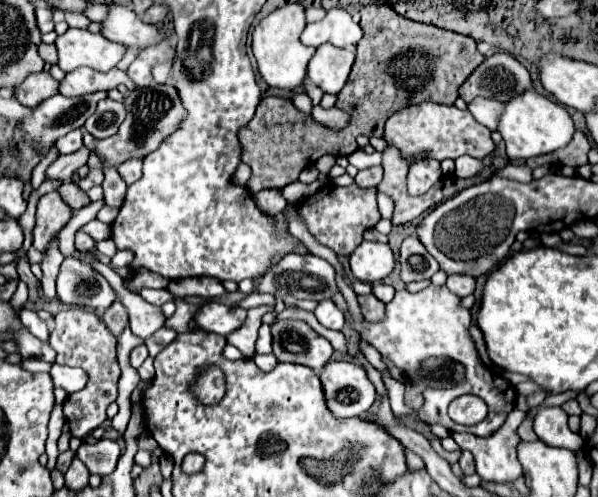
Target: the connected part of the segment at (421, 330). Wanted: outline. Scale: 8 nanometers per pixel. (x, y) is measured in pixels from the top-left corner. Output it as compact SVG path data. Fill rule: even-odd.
M431 284L429 288L425 288L421 292L415 292L415 294L411 294L409 290L397 292L393 302L387 304L385 320L379 322L379 324L357 322L349 314L347 304L345 304L341 294L335 294L333 302L345 312L345 318L351 320L353 328L361 334L361 338L365 338L371 346L375 346L393 364L397 364L407 376L411 376L411 374L415 376L417 370L419 370L419 364L429 356L447 356L447 358L457 360L465 366L465 382L461 382L453 388L427 388L423 392L424 403L417 410L421 422L441 424L449 432L471 432L475 436L491 436L505 422L507 414L513 410L513 400L516 400L515 387L501 376L495 376L495 382L493 382L493 372L481 362L481 358L477 354L477 348L475 348L475 342L469 334L469 326L473 322L471 310L463 308L461 300L445 284L443 286L433 286ZM463 394L479 396L489 406L487 418L483 422L471 426L471 428L455 424L447 414L447 406L453 402L453 398L463 396Z

